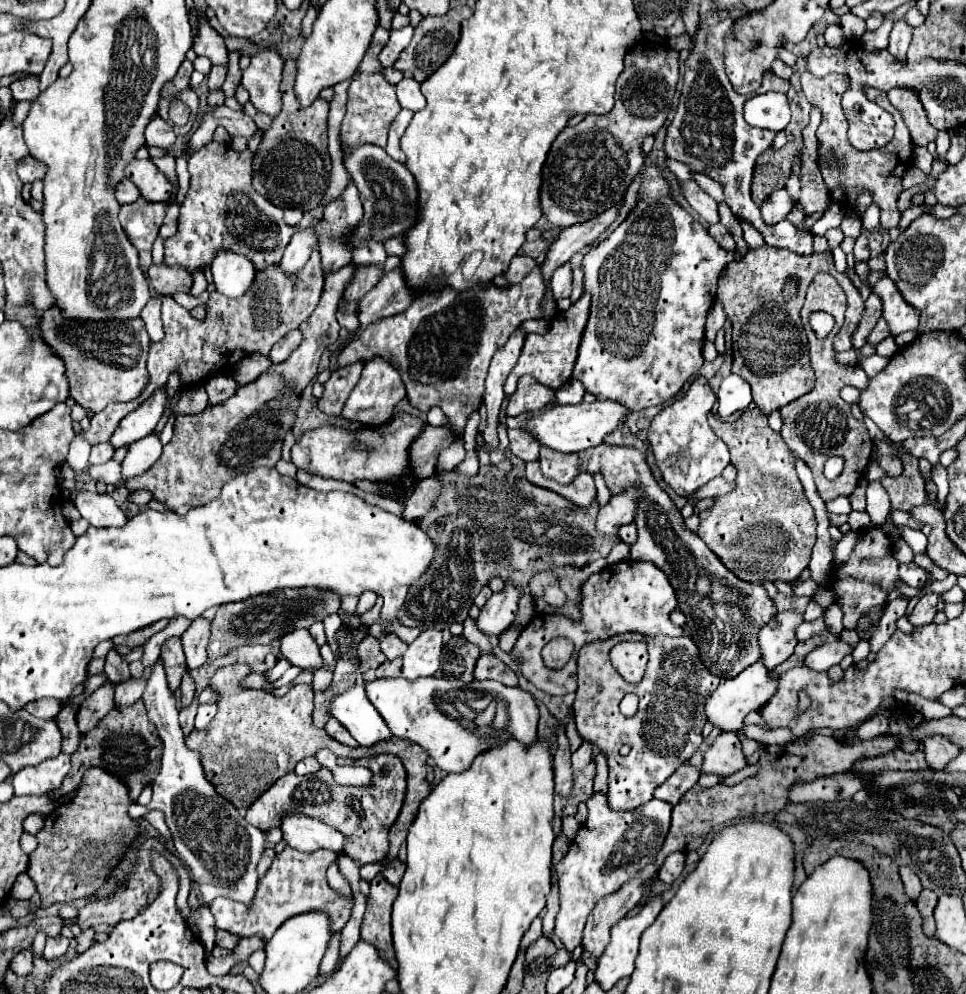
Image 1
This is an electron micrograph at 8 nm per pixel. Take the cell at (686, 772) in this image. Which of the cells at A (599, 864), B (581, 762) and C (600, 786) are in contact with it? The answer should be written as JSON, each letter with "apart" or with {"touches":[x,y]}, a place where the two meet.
{"A":{"touches":[663,801]},"B":"apart","C":"apart"}

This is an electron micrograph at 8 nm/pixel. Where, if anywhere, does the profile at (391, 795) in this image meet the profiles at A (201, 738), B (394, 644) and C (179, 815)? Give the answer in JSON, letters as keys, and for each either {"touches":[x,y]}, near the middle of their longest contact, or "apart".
{"A":{"touches":[269,787]},"B":"apart","C":{"touches":[253,825]}}

